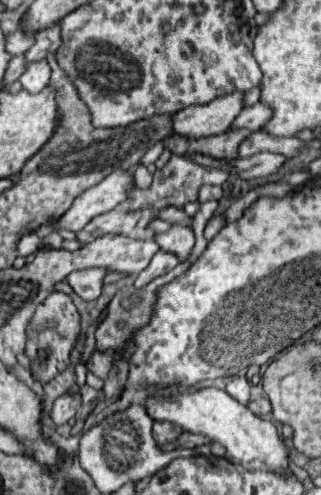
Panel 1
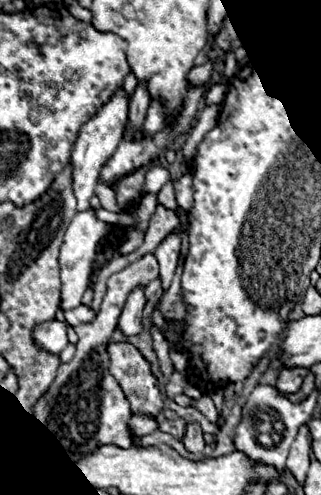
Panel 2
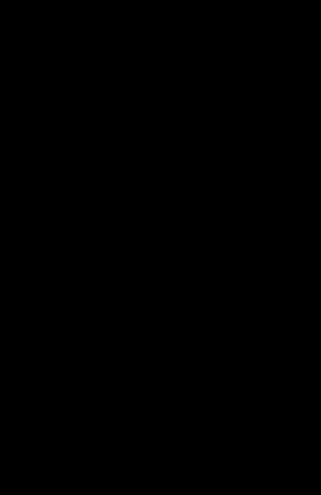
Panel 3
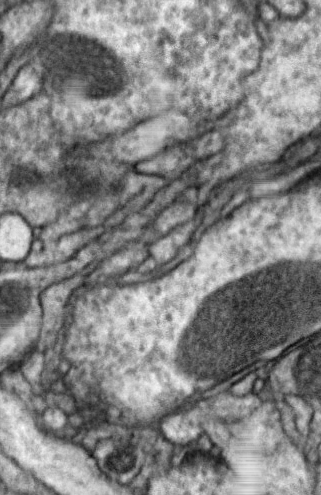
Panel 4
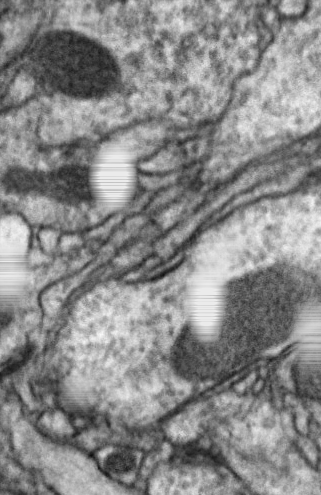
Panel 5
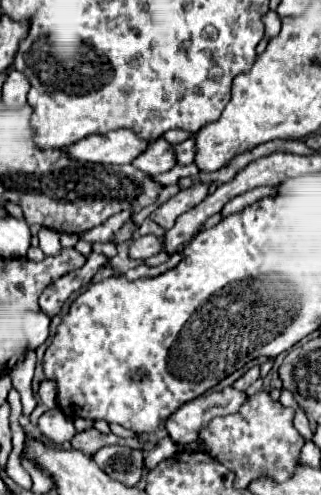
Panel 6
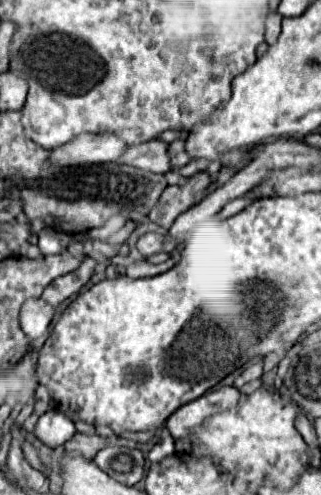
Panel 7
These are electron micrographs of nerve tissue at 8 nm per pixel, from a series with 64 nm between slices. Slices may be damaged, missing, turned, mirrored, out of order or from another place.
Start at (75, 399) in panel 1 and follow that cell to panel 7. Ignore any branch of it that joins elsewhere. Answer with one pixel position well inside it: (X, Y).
(55, 430)

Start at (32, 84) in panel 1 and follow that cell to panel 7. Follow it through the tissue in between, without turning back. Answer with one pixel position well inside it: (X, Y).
(12, 92)

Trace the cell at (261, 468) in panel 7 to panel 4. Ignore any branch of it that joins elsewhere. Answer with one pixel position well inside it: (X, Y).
(263, 432)

